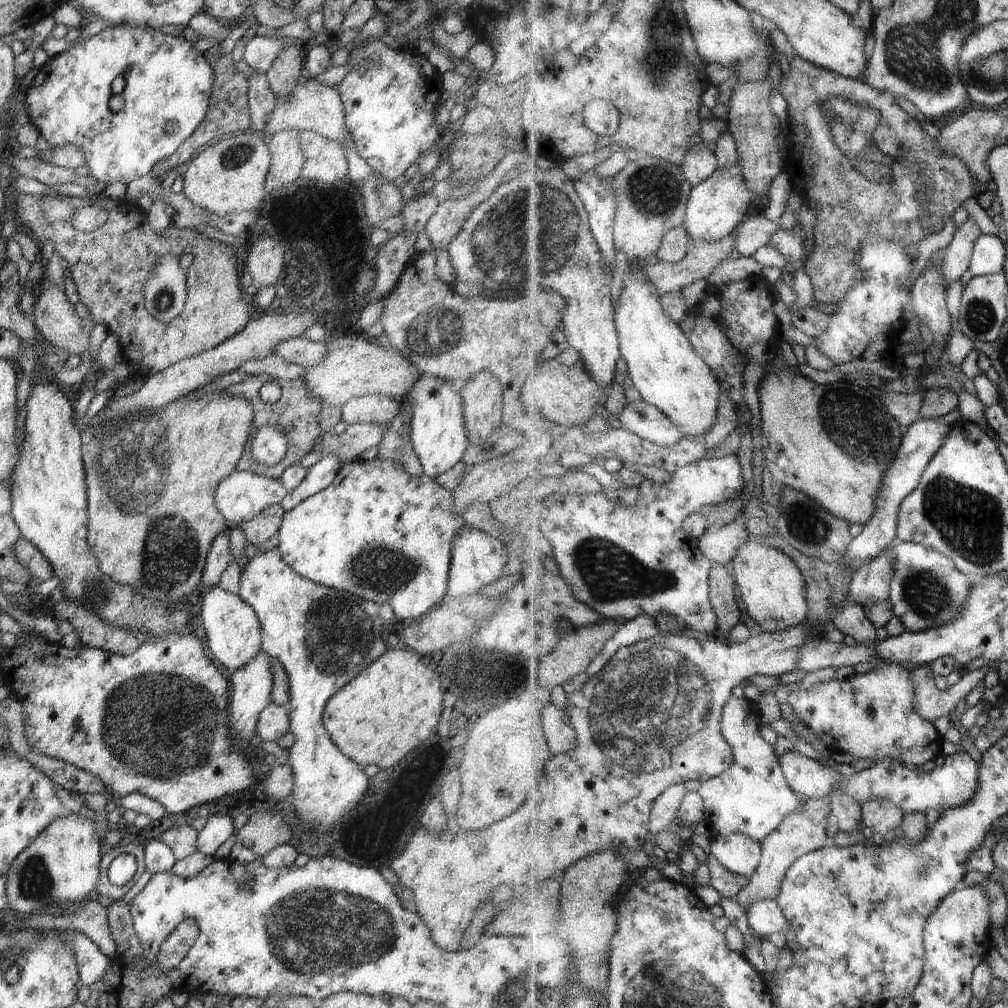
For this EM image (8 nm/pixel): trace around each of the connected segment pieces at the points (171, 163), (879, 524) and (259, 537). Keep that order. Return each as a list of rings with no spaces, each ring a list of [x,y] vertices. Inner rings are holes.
[[[214,46],[208,52],[212,53],[212,59],[208,64],[213,68],[214,84],[210,95],[210,104],[207,115],[200,123],[200,126],[178,147],[178,150],[171,154],[166,160],[161,160],[154,165],[153,172],[156,178],[163,179],[169,170],[176,167],[183,168],[191,158],[194,158],[204,147],[211,145],[218,139],[236,132],[252,129],[252,121],[249,113],[249,102],[247,92],[249,80],[234,69],[235,60],[226,55],[219,58],[220,46]]]
[[[922,418],[905,429],[905,437],[897,458],[894,459],[893,465],[890,465],[889,471],[886,471],[885,486],[877,500],[877,512],[874,513],[873,520],[865,526],[865,529],[850,545],[846,556],[857,562],[857,570],[868,561],[877,559],[896,544],[896,540],[899,538],[902,503],[920,486],[924,473],[944,446],[950,431],[951,426],[946,426],[942,419]]]
[[[281,504],[267,506],[252,520],[241,522],[240,527],[247,538],[247,544],[259,547],[258,551],[264,550],[262,545],[268,542],[274,534],[278,534],[285,510]]]

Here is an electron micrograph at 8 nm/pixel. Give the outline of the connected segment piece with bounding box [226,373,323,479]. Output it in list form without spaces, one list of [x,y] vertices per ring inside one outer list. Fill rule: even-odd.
[[[262,373],[261,375],[252,375],[241,383],[230,385],[226,390],[235,395],[242,395],[252,403],[254,418],[249,432],[250,438],[255,436],[259,431],[259,428],[265,427],[266,425],[278,425],[280,428],[286,430],[288,436],[292,438],[292,448],[286,450],[284,458],[280,460],[278,465],[272,466],[257,463],[251,453],[251,444],[248,443],[236,465],[236,471],[250,471],[265,477],[280,479],[282,473],[289,466],[298,464],[298,462],[300,462],[300,460],[314,448],[316,438],[320,436],[321,428],[319,425],[319,414],[323,406],[319,403],[319,400],[309,392],[307,384],[302,379],[285,381]],[[264,382],[274,382],[274,384],[280,386],[282,391],[281,396],[275,403],[265,403],[260,399],[258,392]]]

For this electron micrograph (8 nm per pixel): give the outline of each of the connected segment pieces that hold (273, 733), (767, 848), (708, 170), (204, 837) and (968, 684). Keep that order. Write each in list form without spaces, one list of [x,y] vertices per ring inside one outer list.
[[[270,703],[259,712],[259,719],[255,731],[264,741],[272,742],[280,740],[289,732],[289,710],[287,707]]]
[[[806,799],[801,811],[789,814],[784,824],[776,832],[770,834],[763,844],[761,868],[751,878],[750,884],[736,897],[739,904],[748,910],[750,905],[759,900],[776,899],[781,896],[785,878],[794,863],[808,853],[824,848],[828,844],[828,816],[833,814],[830,801],[822,799]]]
[[[706,141],[694,145],[685,158],[683,169],[694,186],[708,180],[720,167],[717,151],[710,150]]]
[[[213,816],[207,820],[204,828],[198,833],[196,850],[206,856],[213,856],[216,850],[234,833],[233,819],[230,816]]]
[[[992,663],[986,664],[980,670],[965,672],[965,677],[960,681],[959,684],[950,686],[946,691],[940,690],[936,687],[936,676],[931,665],[915,666],[913,677],[917,682],[917,711],[928,720],[934,722],[940,716],[949,715],[954,711],[958,702],[965,699],[966,702],[969,698],[969,694],[984,680],[987,678],[989,668]]]

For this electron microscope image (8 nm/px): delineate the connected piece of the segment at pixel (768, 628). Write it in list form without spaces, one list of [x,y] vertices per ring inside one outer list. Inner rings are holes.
[[[751,538],[734,560],[737,584],[758,631],[771,633],[800,626],[810,620],[809,582],[798,563],[783,550]]]

